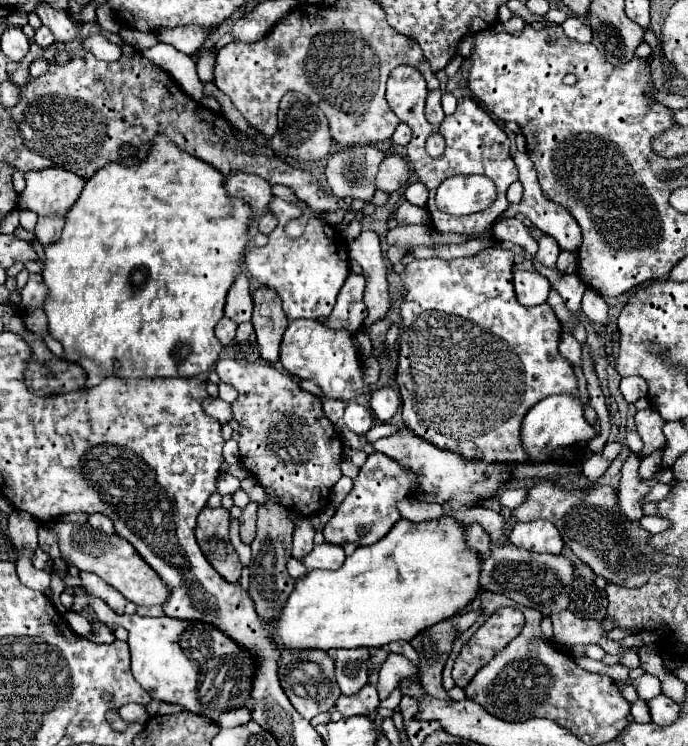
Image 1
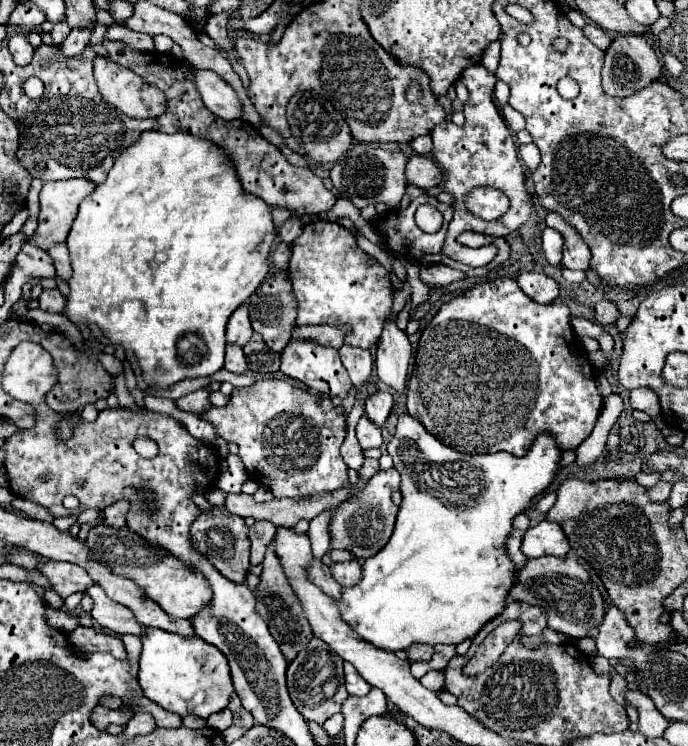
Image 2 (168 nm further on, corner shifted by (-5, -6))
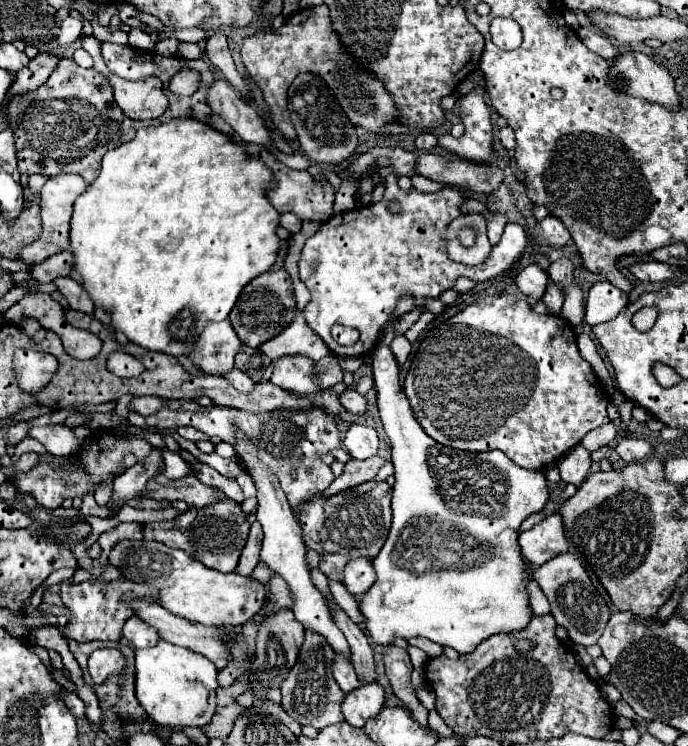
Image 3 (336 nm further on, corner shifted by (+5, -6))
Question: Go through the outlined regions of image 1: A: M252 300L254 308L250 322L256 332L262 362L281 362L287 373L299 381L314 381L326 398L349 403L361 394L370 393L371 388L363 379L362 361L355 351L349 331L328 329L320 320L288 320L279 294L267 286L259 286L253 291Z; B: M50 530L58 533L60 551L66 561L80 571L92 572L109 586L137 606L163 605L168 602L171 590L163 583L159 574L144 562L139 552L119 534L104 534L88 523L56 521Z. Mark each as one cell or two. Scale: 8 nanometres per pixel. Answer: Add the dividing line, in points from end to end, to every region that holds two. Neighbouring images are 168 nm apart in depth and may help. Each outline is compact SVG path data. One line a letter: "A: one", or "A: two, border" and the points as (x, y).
A: two, border (290, 321), (280, 341), (279, 360)
B: one

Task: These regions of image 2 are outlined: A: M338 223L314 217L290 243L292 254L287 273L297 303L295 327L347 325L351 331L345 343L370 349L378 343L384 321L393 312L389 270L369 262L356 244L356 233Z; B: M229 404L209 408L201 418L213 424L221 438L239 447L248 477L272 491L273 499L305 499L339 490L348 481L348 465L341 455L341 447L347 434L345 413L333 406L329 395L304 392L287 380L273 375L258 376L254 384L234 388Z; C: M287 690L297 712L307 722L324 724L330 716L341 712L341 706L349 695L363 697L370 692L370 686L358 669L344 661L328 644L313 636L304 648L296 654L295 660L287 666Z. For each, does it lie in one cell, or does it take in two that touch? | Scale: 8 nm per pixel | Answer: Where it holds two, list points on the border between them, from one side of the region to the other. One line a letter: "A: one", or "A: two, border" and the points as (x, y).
A: one
B: one
C: two, border (345, 661), (342, 664), (342, 672), (344, 686), (349, 694)

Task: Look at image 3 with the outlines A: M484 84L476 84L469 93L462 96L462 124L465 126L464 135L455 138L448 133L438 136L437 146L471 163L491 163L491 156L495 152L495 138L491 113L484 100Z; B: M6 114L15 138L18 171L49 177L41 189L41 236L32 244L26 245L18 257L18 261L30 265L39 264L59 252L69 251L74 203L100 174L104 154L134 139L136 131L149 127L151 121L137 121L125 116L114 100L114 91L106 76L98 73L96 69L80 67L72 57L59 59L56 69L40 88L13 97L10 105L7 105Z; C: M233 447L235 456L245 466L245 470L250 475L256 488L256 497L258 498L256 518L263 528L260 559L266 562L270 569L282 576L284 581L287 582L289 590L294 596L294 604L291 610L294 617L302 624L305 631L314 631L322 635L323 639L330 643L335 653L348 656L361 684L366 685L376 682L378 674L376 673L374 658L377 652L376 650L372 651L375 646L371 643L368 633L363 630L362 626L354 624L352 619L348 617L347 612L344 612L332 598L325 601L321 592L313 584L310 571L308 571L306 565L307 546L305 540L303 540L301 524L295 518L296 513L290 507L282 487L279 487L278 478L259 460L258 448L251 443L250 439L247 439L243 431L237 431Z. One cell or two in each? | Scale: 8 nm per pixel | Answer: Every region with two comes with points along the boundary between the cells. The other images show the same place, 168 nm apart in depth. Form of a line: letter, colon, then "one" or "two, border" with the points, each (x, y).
A: one
B: two, border (49, 177), (57, 173), (75, 173), (88, 184)
C: two, border (328, 601), (327, 604), (333, 622), (342, 632), (349, 645), (349, 656)

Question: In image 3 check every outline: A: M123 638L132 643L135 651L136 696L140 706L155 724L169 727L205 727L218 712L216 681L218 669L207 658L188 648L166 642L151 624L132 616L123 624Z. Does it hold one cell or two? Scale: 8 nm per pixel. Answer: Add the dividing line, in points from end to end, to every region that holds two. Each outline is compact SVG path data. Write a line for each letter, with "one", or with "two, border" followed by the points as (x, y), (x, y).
A: two, border (160, 638), (153, 645), (134, 650)

